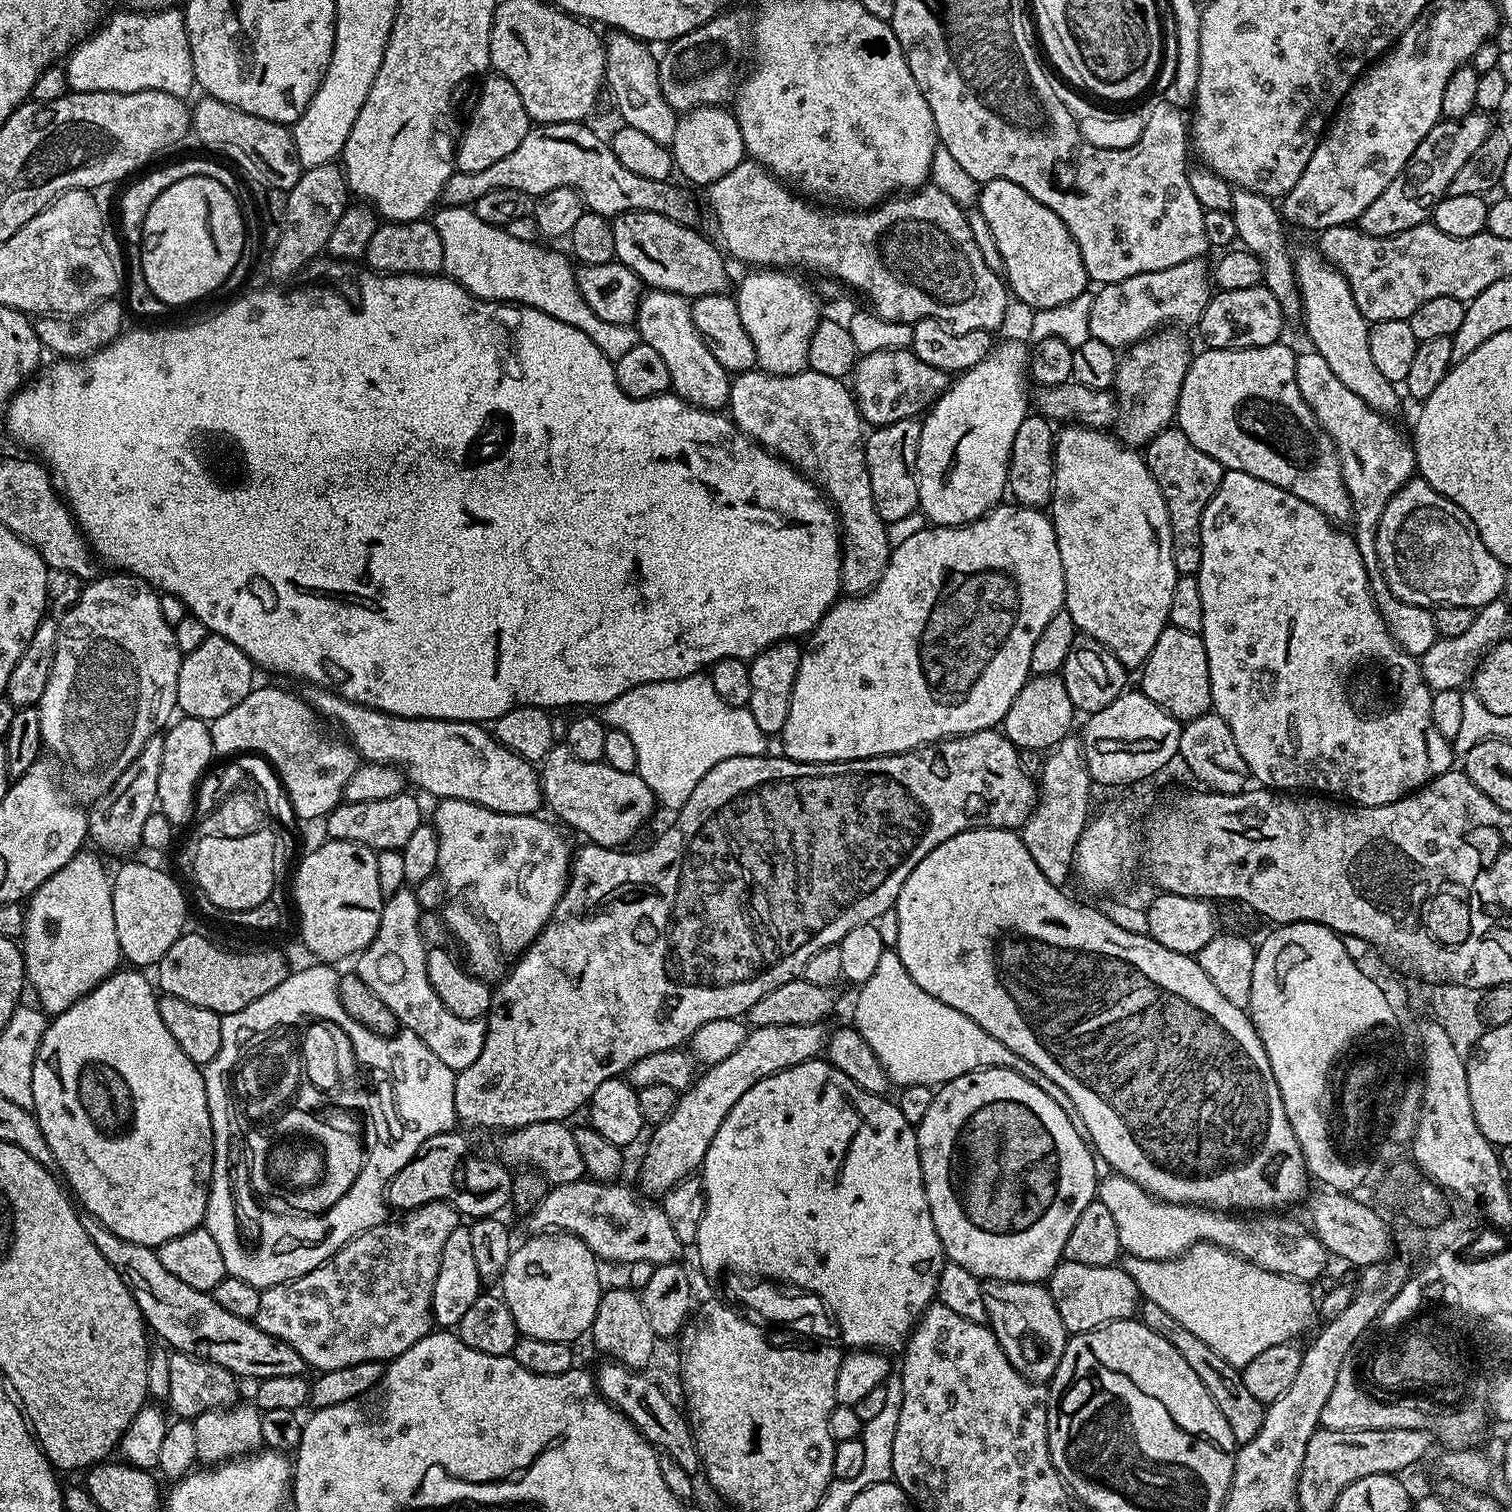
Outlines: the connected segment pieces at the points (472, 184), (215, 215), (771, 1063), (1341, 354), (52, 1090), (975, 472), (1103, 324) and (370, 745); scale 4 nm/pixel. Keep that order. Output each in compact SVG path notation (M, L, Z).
M562 122L561 124L536 124L529 127L526 138L518 142L517 148L506 154L494 166L486 166L486 170L477 172L457 172L453 171L452 177L444 183L444 194L442 197L445 205L453 208L462 208L475 205L482 194L490 194L490 190L506 190L513 188L523 192L529 198L537 198L546 194L550 190L557 190L558 187L572 187L579 192L585 209L589 212L596 212L600 216L613 217L623 212L653 212L662 214L666 218L676 220L679 224L695 225L696 220L696 200L687 192L687 187L679 188L673 182L655 180L654 178L641 178L631 170L626 170L618 158L614 158L614 150L607 139L604 140L596 132L588 129L589 125L584 122L571 124Z
M188 177L182 178L174 186L166 186L166 190L162 190L162 194L158 194L158 198L154 198L154 206L150 206L150 214L146 214L146 222L144 223L144 237L140 239L139 249L144 257L144 273L146 274L146 286L152 288L152 293L160 298L165 306L172 304L188 304L192 300L192 296L204 296L208 292L208 288L217 287L218 282L222 281L225 275L234 270L235 263L239 260L242 227L240 228L240 204L234 198L234 193L226 190L226 186L222 186L222 182L216 181L210 177Z
M823 1023L753 1027L746 1042L742 1042L730 1058L707 1065L697 1075L696 1081L685 1092L679 1093L674 1114L651 1129L653 1144L645 1150L644 1161L640 1164L639 1187L649 1197L656 1198L669 1192L679 1180L689 1179L695 1173L692 1171L703 1165L706 1150L710 1142L714 1142L718 1126L722 1126L726 1114L730 1114L730 1106L734 1106L734 1102L738 1102L750 1086L758 1086L762 1078L770 1078L770 1074L778 1074L782 1070L790 1070L790 1066L817 1059L826 1048L824 1027Z
M1319 247L1304 248L1294 256L1296 286L1300 292L1300 312L1304 318L1304 328L1308 331L1311 347L1326 363L1334 375L1349 390L1354 390L1362 402L1376 412L1393 414L1400 408L1400 396L1397 385L1390 383L1374 366L1374 357L1370 354L1370 338L1368 330L1370 322L1358 310L1358 302L1354 302L1354 294L1340 273L1328 259L1320 253Z
M124 971L113 972L101 984L88 991L81 1000L74 1002L74 1006L64 1012L55 1013L49 1019L48 1028L34 1058L34 1102L31 1111L35 1112L36 1121L42 1126L42 1134L46 1134L46 1142L50 1142L50 1150L54 1150L56 1168L59 1173L61 1171L64 1174L66 1184L68 1179L67 1187L74 1196L76 1194L75 1199L82 1208L84 1206L83 1211L98 1218L98 1222L118 1234L118 1238L131 1244L156 1248L170 1242L170 1238L178 1238L178 1234L186 1234L203 1225L208 1209L208 1189L212 1182L214 1138L201 1065L193 1062L182 1051L182 1046L174 1042L170 1030L166 1030L166 1025L162 1023L162 1014L158 1014L160 1001L153 981L149 977L148 981L143 971Z
M1008 340L1005 344L997 343L992 351L988 353L988 356L982 358L982 362L978 362L978 366L969 368L967 372L959 373L923 417L920 425L918 454L916 455L916 481L918 482L918 498L920 499L919 511L923 512L933 525L970 524L973 520L985 516L991 508L995 508L997 504L1005 499L1008 486L1008 459L1012 456L1014 438L1018 434L1018 426L1022 426L1022 422L1030 415L1028 396L1024 393L1024 380L1026 384L1029 355L1030 348L1027 343L1025 345L1019 344L1016 340Z
M1201 258L1178 262L1178 266L1166 266L1166 270L1150 270L1117 284L1103 285L1092 297L1091 339L1106 342L1106 346L1117 350L1127 350L1165 326L1199 325L1208 301L1214 295L1210 264L1206 261Z
M312 686L307 690L309 692L306 693L306 699L317 717L325 721L333 720L348 735L345 736L347 743L356 749L357 757L370 764L393 764L406 774L411 783L413 780L422 791L436 796L437 801L465 800L502 814L530 816L541 811L540 773L537 765L531 760L524 760L498 743L487 727L467 720L419 720L405 716L391 716L377 708L367 708L350 702L325 688Z

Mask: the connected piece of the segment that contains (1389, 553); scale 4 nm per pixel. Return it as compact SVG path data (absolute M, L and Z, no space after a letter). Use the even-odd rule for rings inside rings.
M1413 478L1386 502L1386 510L1382 510L1382 522L1378 522L1378 562L1382 562L1382 576L1388 589L1402 602L1417 604L1423 608L1449 604L1450 606L1466 606L1479 610L1492 600L1501 599L1504 592L1506 566L1486 550L1486 542L1474 530L1474 522L1454 502L1450 502L1438 490L1434 490L1425 480Z

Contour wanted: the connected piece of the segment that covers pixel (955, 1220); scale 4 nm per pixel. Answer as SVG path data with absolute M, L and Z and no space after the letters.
M983 1068L962 1074L962 1078L939 1085L935 1093L930 1111L915 1130L926 1198L945 1257L966 1266L981 1281L1047 1281L1064 1259L1066 1238L1070 1238L1078 1214L1098 1196L1089 1141L1070 1126L1064 1105L1014 1070Z

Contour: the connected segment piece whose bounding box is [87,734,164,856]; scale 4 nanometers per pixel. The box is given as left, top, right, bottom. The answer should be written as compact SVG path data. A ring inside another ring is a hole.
M163 735L152 736L146 742L146 746L142 746L138 758L134 758L134 762L130 762L130 766L122 770L118 782L114 782L114 786L110 786L106 794L91 801L87 809L88 835L91 843L96 843L95 847L101 853L109 852L112 856L124 856L127 852L141 847L142 826L146 818L150 818L150 814L157 811L158 773L162 766L163 741Z

